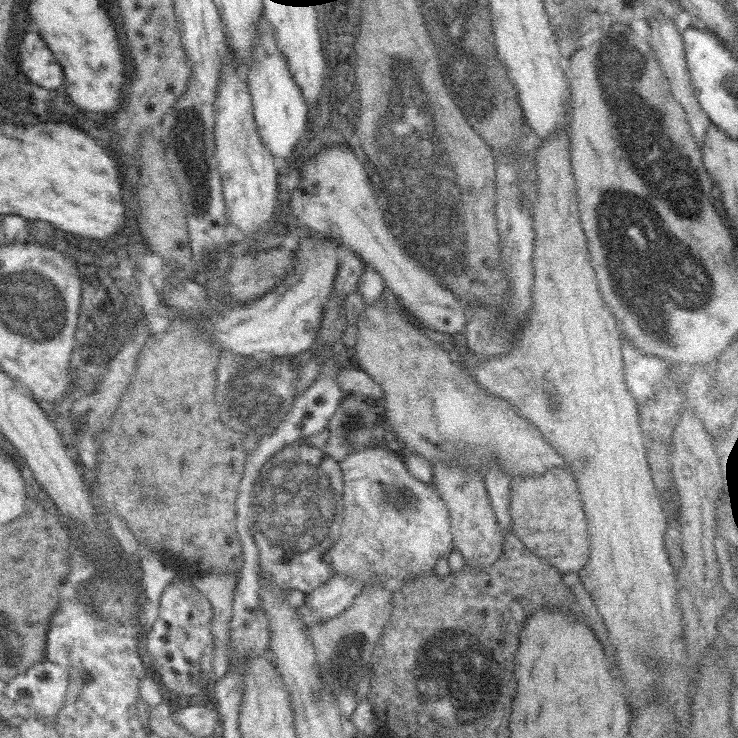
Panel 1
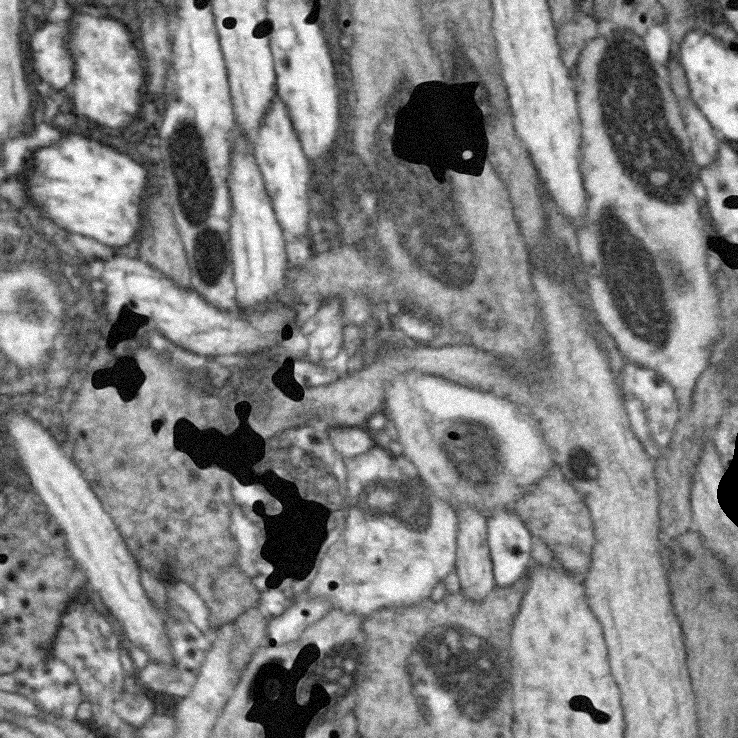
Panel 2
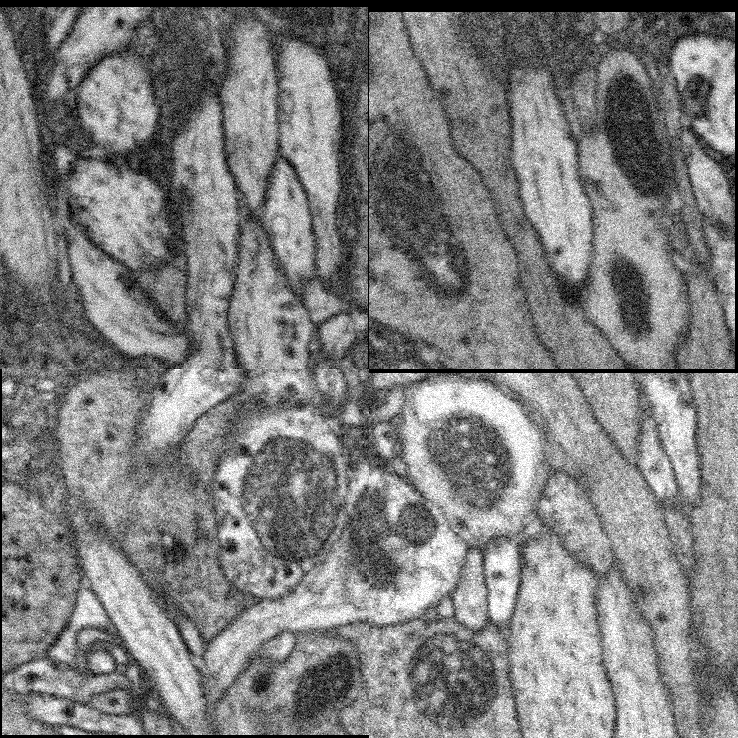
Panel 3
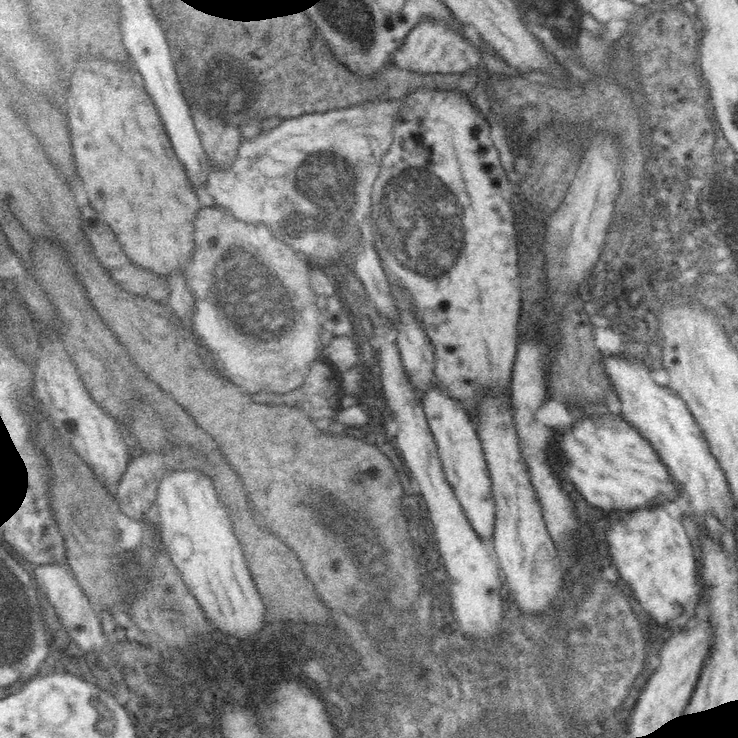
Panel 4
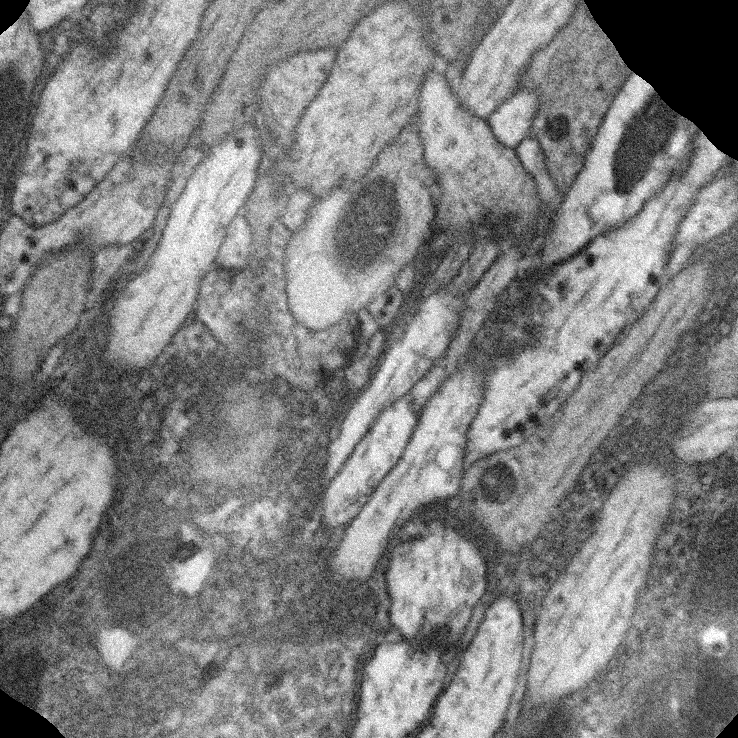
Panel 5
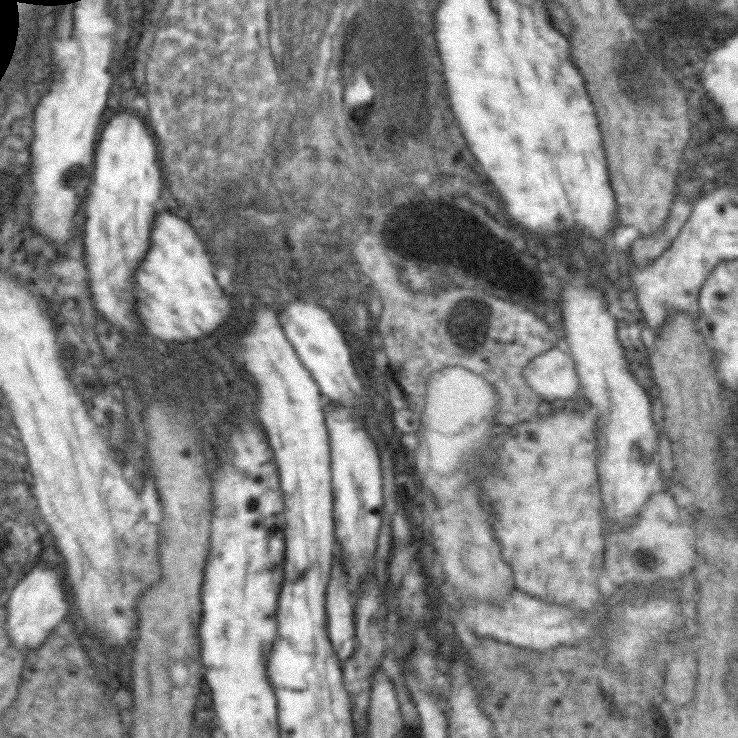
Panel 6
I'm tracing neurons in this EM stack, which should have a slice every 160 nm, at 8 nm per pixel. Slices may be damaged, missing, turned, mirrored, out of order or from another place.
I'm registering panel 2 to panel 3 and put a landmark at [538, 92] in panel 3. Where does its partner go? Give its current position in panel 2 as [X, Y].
[542, 80]

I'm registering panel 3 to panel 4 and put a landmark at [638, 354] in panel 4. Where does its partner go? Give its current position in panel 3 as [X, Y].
[102, 335]

